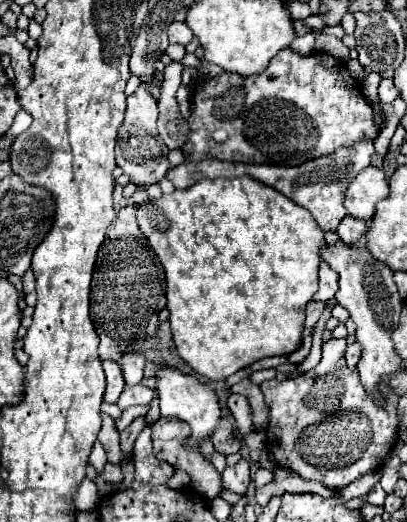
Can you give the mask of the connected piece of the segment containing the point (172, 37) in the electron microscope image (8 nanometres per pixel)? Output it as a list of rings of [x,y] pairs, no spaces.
[[[173,21],[167,29],[167,35],[169,35],[169,43],[179,43],[179,45],[187,45],[193,37],[191,29],[181,21]]]

